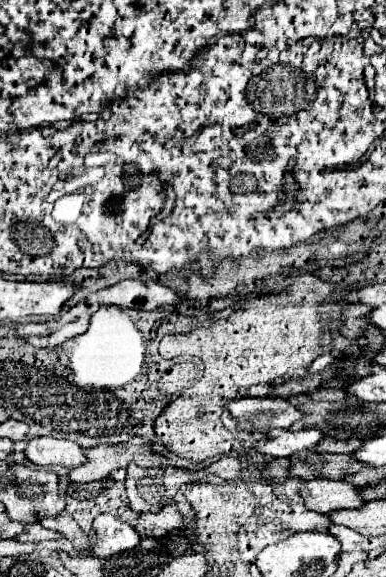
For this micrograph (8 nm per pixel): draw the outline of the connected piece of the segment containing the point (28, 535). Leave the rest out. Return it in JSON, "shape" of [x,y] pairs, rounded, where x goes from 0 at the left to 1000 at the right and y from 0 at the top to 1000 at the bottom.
{"shape":[[[70,906],[65,920],[44,931],[49,938],[80,938],[80,941],[101,941],[117,934],[158,934],[158,927],[148,920],[117,917],[106,906]]]}

